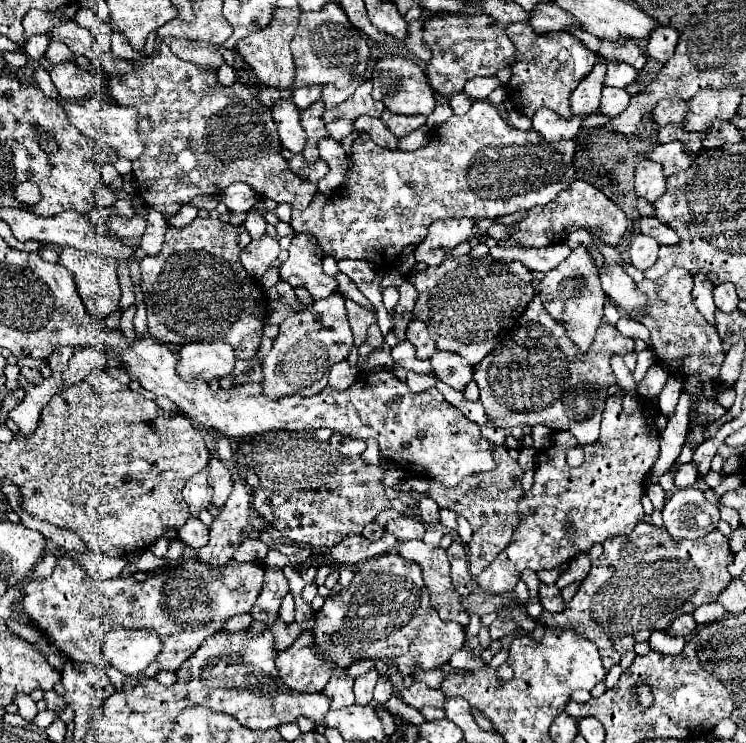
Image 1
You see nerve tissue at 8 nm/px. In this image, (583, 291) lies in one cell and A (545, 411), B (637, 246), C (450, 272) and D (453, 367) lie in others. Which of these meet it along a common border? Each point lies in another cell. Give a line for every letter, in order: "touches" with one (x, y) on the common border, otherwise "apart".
A: touches (566, 327)
B: apart
C: touches (535, 285)
D: apart

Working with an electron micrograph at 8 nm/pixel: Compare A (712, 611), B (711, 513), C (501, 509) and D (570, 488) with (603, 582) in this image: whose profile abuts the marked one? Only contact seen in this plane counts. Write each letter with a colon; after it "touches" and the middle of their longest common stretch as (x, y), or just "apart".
A: touches (704, 604)
B: touches (686, 538)
C: apart
D: touches (624, 533)

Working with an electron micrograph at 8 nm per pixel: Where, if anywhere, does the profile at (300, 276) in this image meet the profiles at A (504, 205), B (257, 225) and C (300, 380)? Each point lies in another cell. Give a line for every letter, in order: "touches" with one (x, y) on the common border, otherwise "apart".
A: touches (310, 234)
B: apart
C: touches (325, 297)

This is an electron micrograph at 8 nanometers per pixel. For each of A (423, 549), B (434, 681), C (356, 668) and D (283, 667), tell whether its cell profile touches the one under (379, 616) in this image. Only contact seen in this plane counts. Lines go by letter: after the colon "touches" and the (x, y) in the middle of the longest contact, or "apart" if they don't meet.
A: touches (427, 590)
B: touches (421, 668)
C: touches (360, 659)
D: touches (322, 653)

